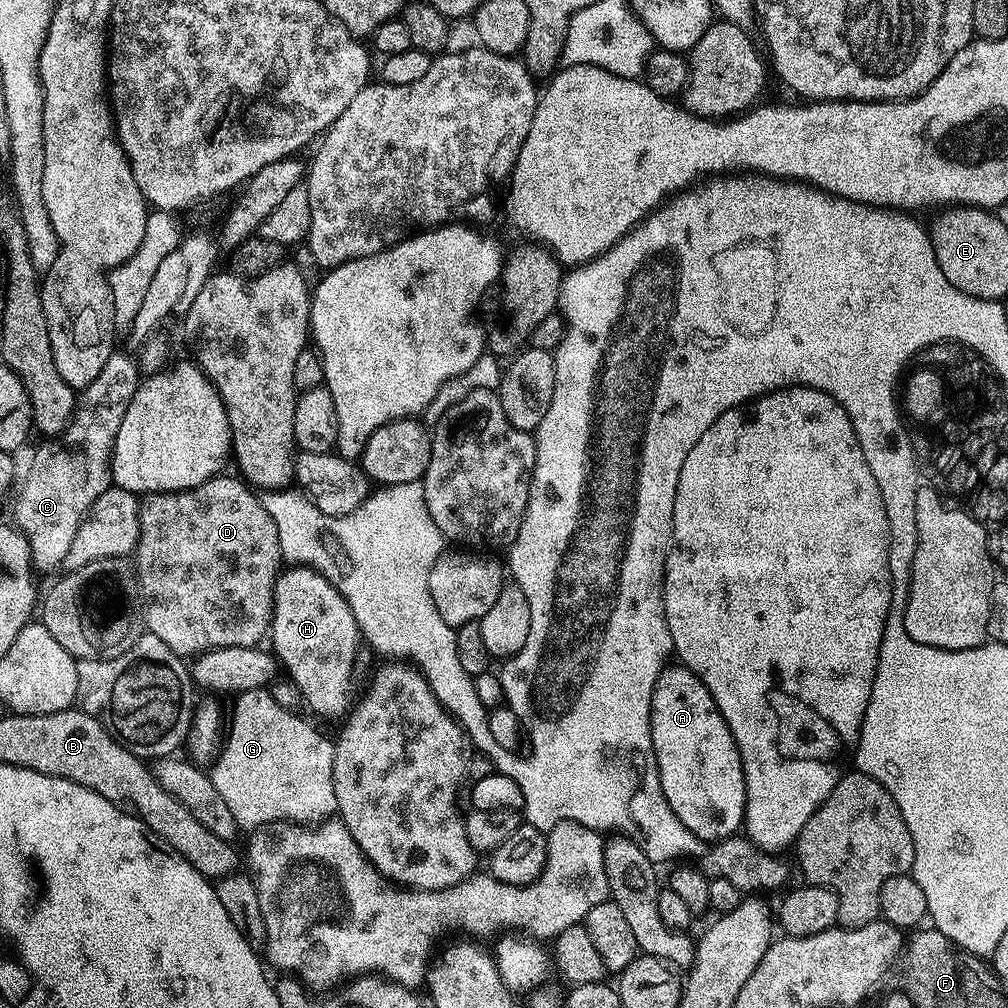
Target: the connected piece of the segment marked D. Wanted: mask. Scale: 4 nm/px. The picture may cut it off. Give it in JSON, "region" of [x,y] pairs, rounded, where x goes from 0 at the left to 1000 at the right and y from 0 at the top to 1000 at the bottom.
{"region":[[[226,471],[209,472],[204,478],[191,484],[185,484],[180,488],[148,488],[137,500],[139,529],[133,549],[133,566],[135,576],[139,578],[143,622],[157,633],[161,633],[161,637],[165,637],[165,641],[169,641],[169,645],[173,645],[180,653],[193,653],[203,647],[209,647],[212,643],[253,643],[259,638],[257,635],[261,631],[263,634],[268,627],[272,598],[270,590],[274,584],[274,573],[280,566],[276,525],[272,522],[272,514],[268,514],[268,510],[260,502],[258,492],[241,475]]]}

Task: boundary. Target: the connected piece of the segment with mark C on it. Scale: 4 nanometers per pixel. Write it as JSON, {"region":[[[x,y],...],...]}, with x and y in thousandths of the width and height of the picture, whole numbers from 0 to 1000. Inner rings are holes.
{"region":[[[113,351],[105,363],[78,390],[75,406],[58,435],[48,435],[32,452],[24,477],[16,488],[11,515],[28,539],[32,563],[37,568],[52,567],[63,561],[69,550],[69,538],[83,517],[87,504],[111,480],[111,443],[117,435],[117,423],[125,415],[125,403],[141,379],[136,358]]]}

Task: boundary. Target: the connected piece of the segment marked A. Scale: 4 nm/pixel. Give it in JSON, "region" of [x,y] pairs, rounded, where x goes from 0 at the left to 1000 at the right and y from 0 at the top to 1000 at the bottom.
{"region":[[[660,661],[653,669],[647,686],[647,703],[645,704],[645,728],[647,743],[651,749],[653,768],[657,776],[657,788],[665,796],[665,804],[673,808],[673,815],[681,819],[699,835],[719,833],[735,824],[738,816],[738,797],[740,796],[740,776],[736,764],[736,752],[732,740],[724,728],[724,720],[716,712],[704,685],[678,661]]]}

